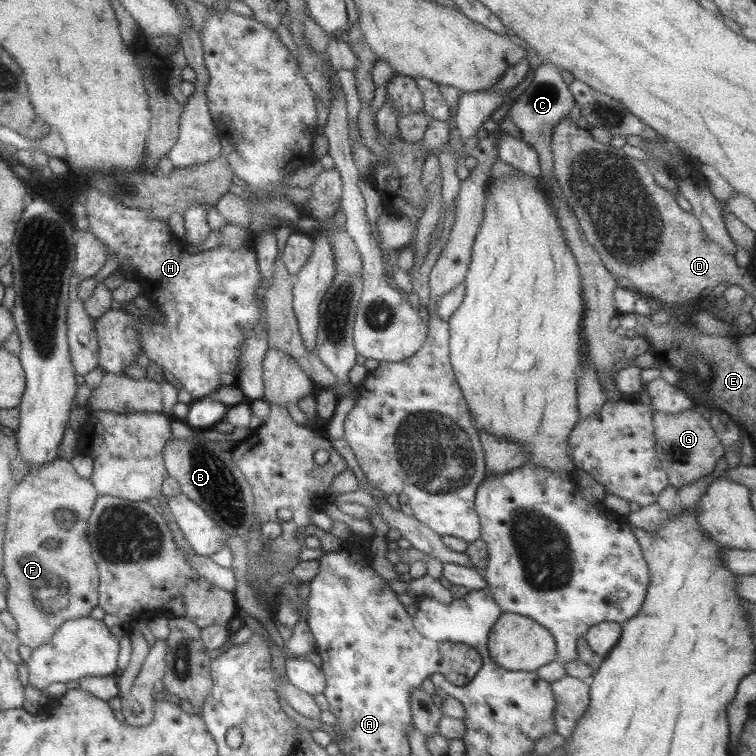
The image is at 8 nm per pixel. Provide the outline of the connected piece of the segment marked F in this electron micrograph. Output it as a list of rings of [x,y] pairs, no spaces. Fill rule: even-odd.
[[[62,458],[45,462],[43,466],[37,466],[37,468],[30,468],[27,474],[17,482],[13,490],[9,493],[9,508],[2,542],[3,566],[1,572],[7,582],[4,593],[6,596],[6,610],[10,612],[16,623],[15,636],[18,642],[21,645],[29,647],[31,650],[44,644],[59,629],[59,626],[62,626],[66,621],[80,617],[89,617],[91,610],[98,606],[98,570],[95,561],[92,559],[89,541],[87,540],[87,520],[97,497],[97,490],[94,489],[91,481],[78,476],[75,470],[73,470],[73,466],[71,466],[69,460]]]

